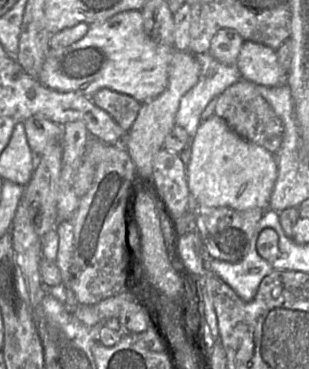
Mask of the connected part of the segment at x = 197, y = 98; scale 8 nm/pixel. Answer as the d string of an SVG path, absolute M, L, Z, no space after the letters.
M208 52L193 54L200 64L199 80L180 100L176 124L194 138L201 115L208 103L223 93L229 86L243 79L237 65L226 65Z

